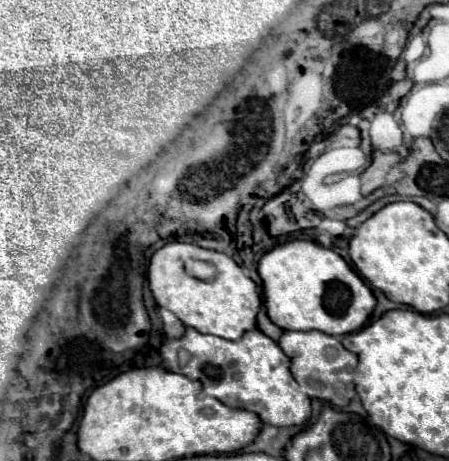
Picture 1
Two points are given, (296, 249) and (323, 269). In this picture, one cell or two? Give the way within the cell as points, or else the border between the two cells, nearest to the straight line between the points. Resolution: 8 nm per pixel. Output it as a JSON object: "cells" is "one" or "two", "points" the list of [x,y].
{"cells":"one","points":[[320,264]]}

